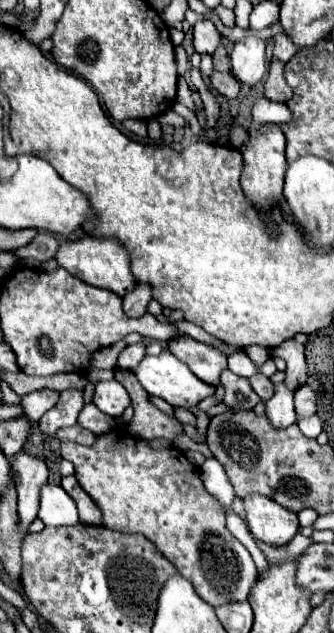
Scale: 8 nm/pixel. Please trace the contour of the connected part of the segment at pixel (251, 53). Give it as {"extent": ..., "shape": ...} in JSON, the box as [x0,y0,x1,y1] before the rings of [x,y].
{"extent":[230,36,266,88],"shape":[[[248,36],[242,42],[234,44],[230,52],[232,74],[240,84],[254,88],[264,80],[266,74],[266,40]]]}

